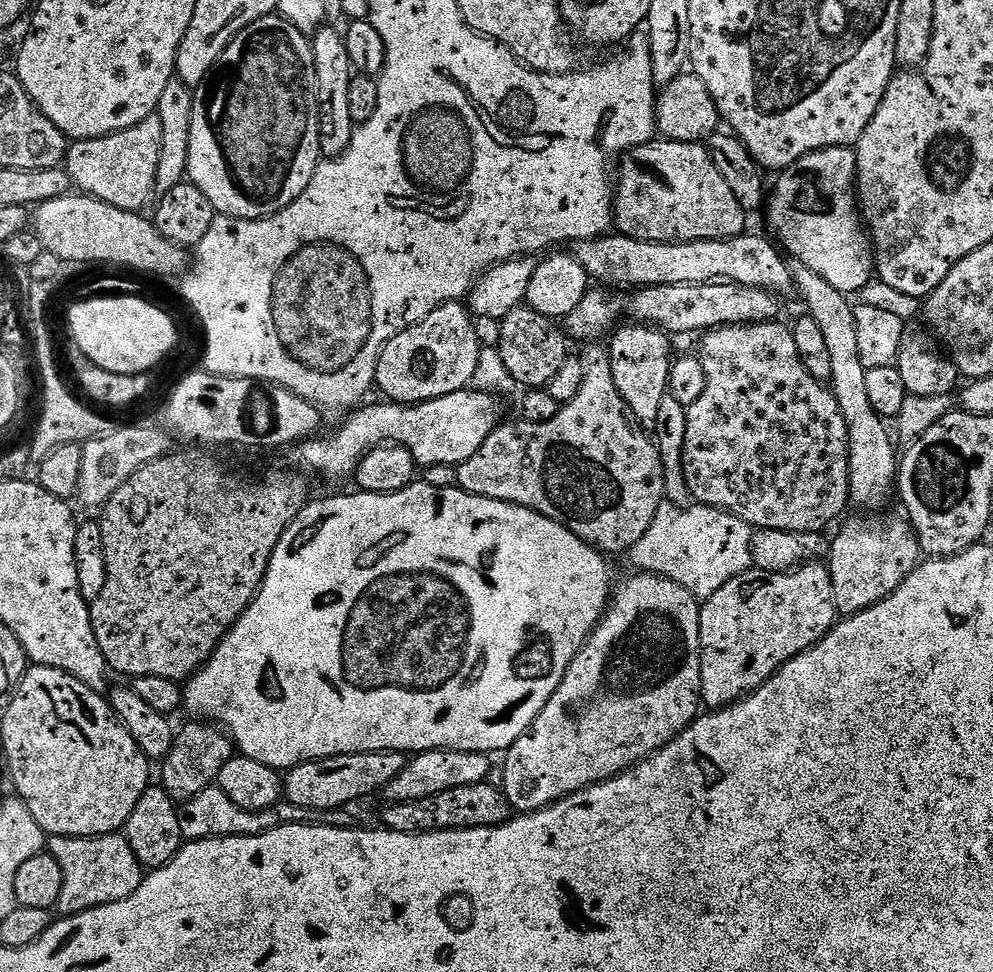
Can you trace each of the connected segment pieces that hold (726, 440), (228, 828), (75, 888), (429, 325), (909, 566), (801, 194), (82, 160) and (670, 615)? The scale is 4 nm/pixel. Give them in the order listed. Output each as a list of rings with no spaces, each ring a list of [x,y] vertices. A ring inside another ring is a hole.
[[[780,323],[730,324],[703,333],[704,341],[700,344],[698,357],[705,368],[705,390],[696,402],[686,408],[686,438],[681,461],[693,501],[730,512],[734,516],[741,516],[756,530],[769,528],[787,532],[820,532],[831,520],[839,521],[845,515],[844,507],[849,507],[850,504],[848,427],[838,406],[838,398],[833,394],[831,387],[813,376],[811,370],[804,365],[792,337],[791,327],[787,323]]]
[[[219,786],[202,790],[193,800],[187,801],[179,809],[180,834],[185,841],[217,840],[220,836],[257,836],[279,827],[280,824],[321,824],[331,828],[355,828],[358,820],[351,816],[351,811],[343,808],[331,808],[328,812],[315,812],[312,808],[299,808],[287,802],[281,802],[266,812],[247,812],[242,806],[234,806],[230,798]]]
[[[123,835],[54,836],[47,841],[46,848],[61,867],[62,888],[58,905],[61,917],[77,916],[91,908],[122,902],[138,890],[142,865]]]
[[[452,301],[435,308],[426,318],[420,320],[412,327],[400,331],[398,335],[386,344],[379,354],[376,367],[376,383],[384,392],[385,399],[391,403],[415,406],[438,397],[445,397],[463,391],[468,385],[476,370],[482,342],[478,340],[476,328],[472,322],[473,317],[469,309],[459,301]]]
[[[899,511],[897,512],[888,512],[885,516],[876,516],[880,514],[860,514],[864,516],[850,517],[851,515],[849,515],[839,525],[839,527],[841,526],[840,533],[836,537],[834,535],[831,537],[830,547],[826,553],[826,567],[832,579],[832,600],[836,603],[836,611],[841,617],[857,616],[859,612],[864,612],[867,608],[872,608],[878,601],[886,599],[898,586],[902,586],[902,582],[906,577],[916,569],[917,564],[921,563],[922,553],[920,551],[920,540],[916,536],[916,533],[912,531],[912,522],[908,519],[907,515],[901,514]]]
[[[819,148],[795,160],[777,176],[780,177],[776,189],[771,189],[766,211],[773,230],[780,235],[783,251],[793,261],[796,259],[797,265],[826,278],[834,290],[859,294],[874,277],[876,257],[858,207],[855,151]]]
[[[153,114],[142,118],[138,126],[130,126],[102,138],[69,143],[66,153],[69,178],[85,196],[92,196],[120,210],[143,213],[144,203],[154,196],[163,137],[162,122]]]
[[[635,574],[629,580],[624,580],[615,585],[614,591],[608,601],[608,611],[600,619],[594,631],[588,636],[588,641],[580,647],[580,653],[572,659],[558,690],[546,702],[546,706],[534,718],[534,722],[528,726],[528,732],[518,738],[508,749],[504,760],[504,784],[502,791],[512,803],[517,813],[527,814],[537,812],[539,808],[548,808],[557,800],[566,798],[583,788],[589,788],[591,784],[599,784],[601,780],[608,780],[612,776],[619,776],[634,764],[652,755],[653,752],[664,747],[668,741],[679,736],[697,716],[702,712],[700,698],[700,609],[701,601],[697,600],[690,590],[678,586],[665,576],[653,576],[651,574]]]

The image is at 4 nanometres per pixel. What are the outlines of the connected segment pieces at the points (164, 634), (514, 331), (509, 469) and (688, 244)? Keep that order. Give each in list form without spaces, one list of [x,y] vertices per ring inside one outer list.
[[[192,450],[196,452],[178,452],[173,451],[171,454],[165,454],[159,460],[152,461],[149,464],[142,466],[117,492],[108,500],[107,504],[102,508],[104,517],[99,517],[98,523],[102,530],[102,546],[106,550],[106,586],[102,590],[102,594],[94,601],[91,601],[90,607],[92,610],[92,625],[94,626],[94,634],[98,646],[102,650],[102,654],[106,658],[109,669],[113,673],[121,672],[124,676],[135,678],[137,676],[157,676],[158,678],[166,678],[177,682],[187,681],[189,678],[196,675],[203,668],[204,663],[214,654],[214,650],[220,645],[220,641],[224,639],[226,633],[231,630],[237,618],[250,607],[252,599],[255,598],[260,590],[260,583],[264,580],[264,575],[268,569],[268,561],[272,558],[272,552],[278,546],[278,542],[282,538],[282,534],[294,522],[294,518],[302,511],[305,504],[309,503],[310,495],[308,496],[308,484],[300,476],[295,476],[292,472],[264,472],[261,476],[239,476],[236,472],[227,472],[218,461],[212,456],[207,456],[207,451]]]
[[[518,304],[499,323],[500,334],[496,347],[502,356],[504,365],[519,387],[527,389],[547,387],[567,359],[567,337],[553,324],[555,323],[549,317],[538,314],[537,311],[524,304]]]
[[[592,346],[583,357],[584,381],[578,394],[554,418],[541,424],[501,423],[482,446],[456,469],[455,483],[464,492],[517,504],[564,524],[578,538],[605,554],[627,553],[650,530],[654,514],[665,503],[663,464],[653,437],[628,421],[625,393],[615,384],[609,353]]]
[[[623,234],[612,235],[578,240],[574,244],[574,255],[578,263],[585,268],[593,281],[604,286],[635,290],[682,282],[727,282],[766,288],[769,292],[784,294],[784,291],[791,289],[794,284],[793,269],[788,269],[789,261],[782,255],[781,249],[775,243],[772,245],[764,236],[745,234],[734,236],[731,240],[669,242]]]

